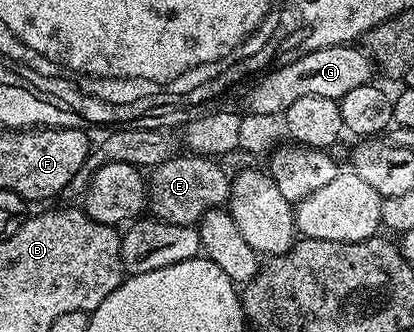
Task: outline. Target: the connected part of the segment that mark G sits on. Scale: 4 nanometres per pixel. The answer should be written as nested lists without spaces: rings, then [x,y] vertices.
[[[356,45],[304,51],[297,59],[292,59],[281,67],[275,67],[273,66],[271,70],[257,78],[254,93],[246,106],[247,110],[257,117],[279,116],[301,97],[330,97],[338,101],[346,97],[346,93],[358,89],[358,85],[366,85],[374,79],[372,76],[374,64],[371,55],[367,50]]]

